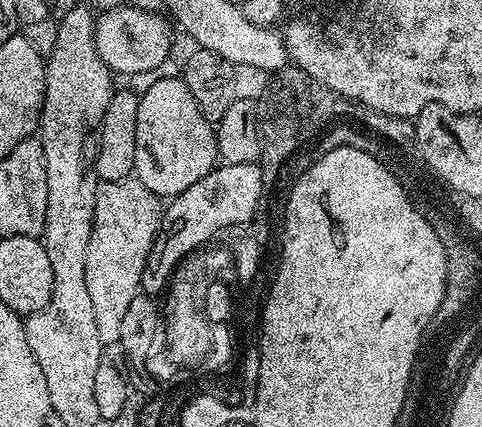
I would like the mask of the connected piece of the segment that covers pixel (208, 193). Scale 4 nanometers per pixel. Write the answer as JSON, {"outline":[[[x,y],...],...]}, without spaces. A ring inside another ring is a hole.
{"outline":[[[259,162],[234,165],[224,163],[213,167],[212,172],[202,181],[190,185],[181,195],[175,196],[172,203],[163,208],[160,232],[154,237],[146,265],[142,269],[140,290],[143,294],[159,296],[167,288],[173,269],[192,252],[201,250],[213,242],[222,229],[228,225],[250,220],[258,197],[266,190],[262,181]]]}

